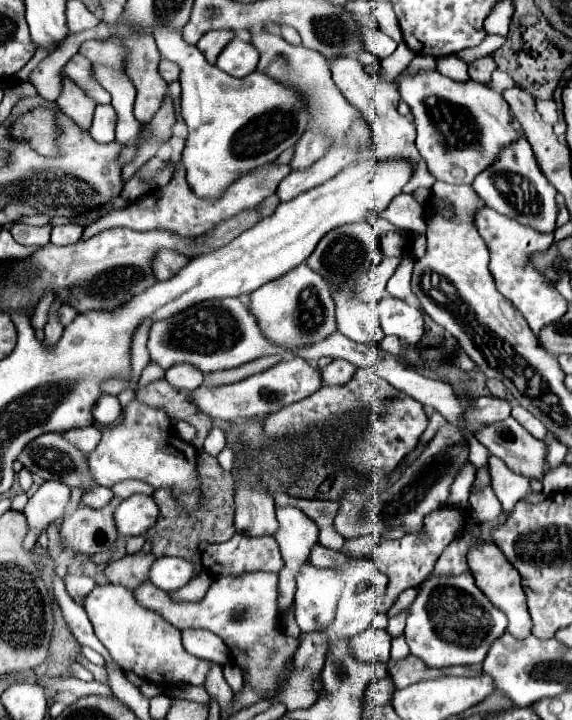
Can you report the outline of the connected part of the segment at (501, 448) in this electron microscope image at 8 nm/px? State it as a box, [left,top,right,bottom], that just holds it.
[476,418,548,480]

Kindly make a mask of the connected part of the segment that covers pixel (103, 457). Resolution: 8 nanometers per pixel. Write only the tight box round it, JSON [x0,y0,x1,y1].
[88,390,198,510]

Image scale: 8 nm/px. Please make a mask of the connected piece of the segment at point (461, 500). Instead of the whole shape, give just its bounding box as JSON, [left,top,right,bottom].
[448,464,476,510]

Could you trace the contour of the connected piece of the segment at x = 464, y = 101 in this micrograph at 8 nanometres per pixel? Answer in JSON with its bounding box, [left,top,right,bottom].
[400,74,520,184]

